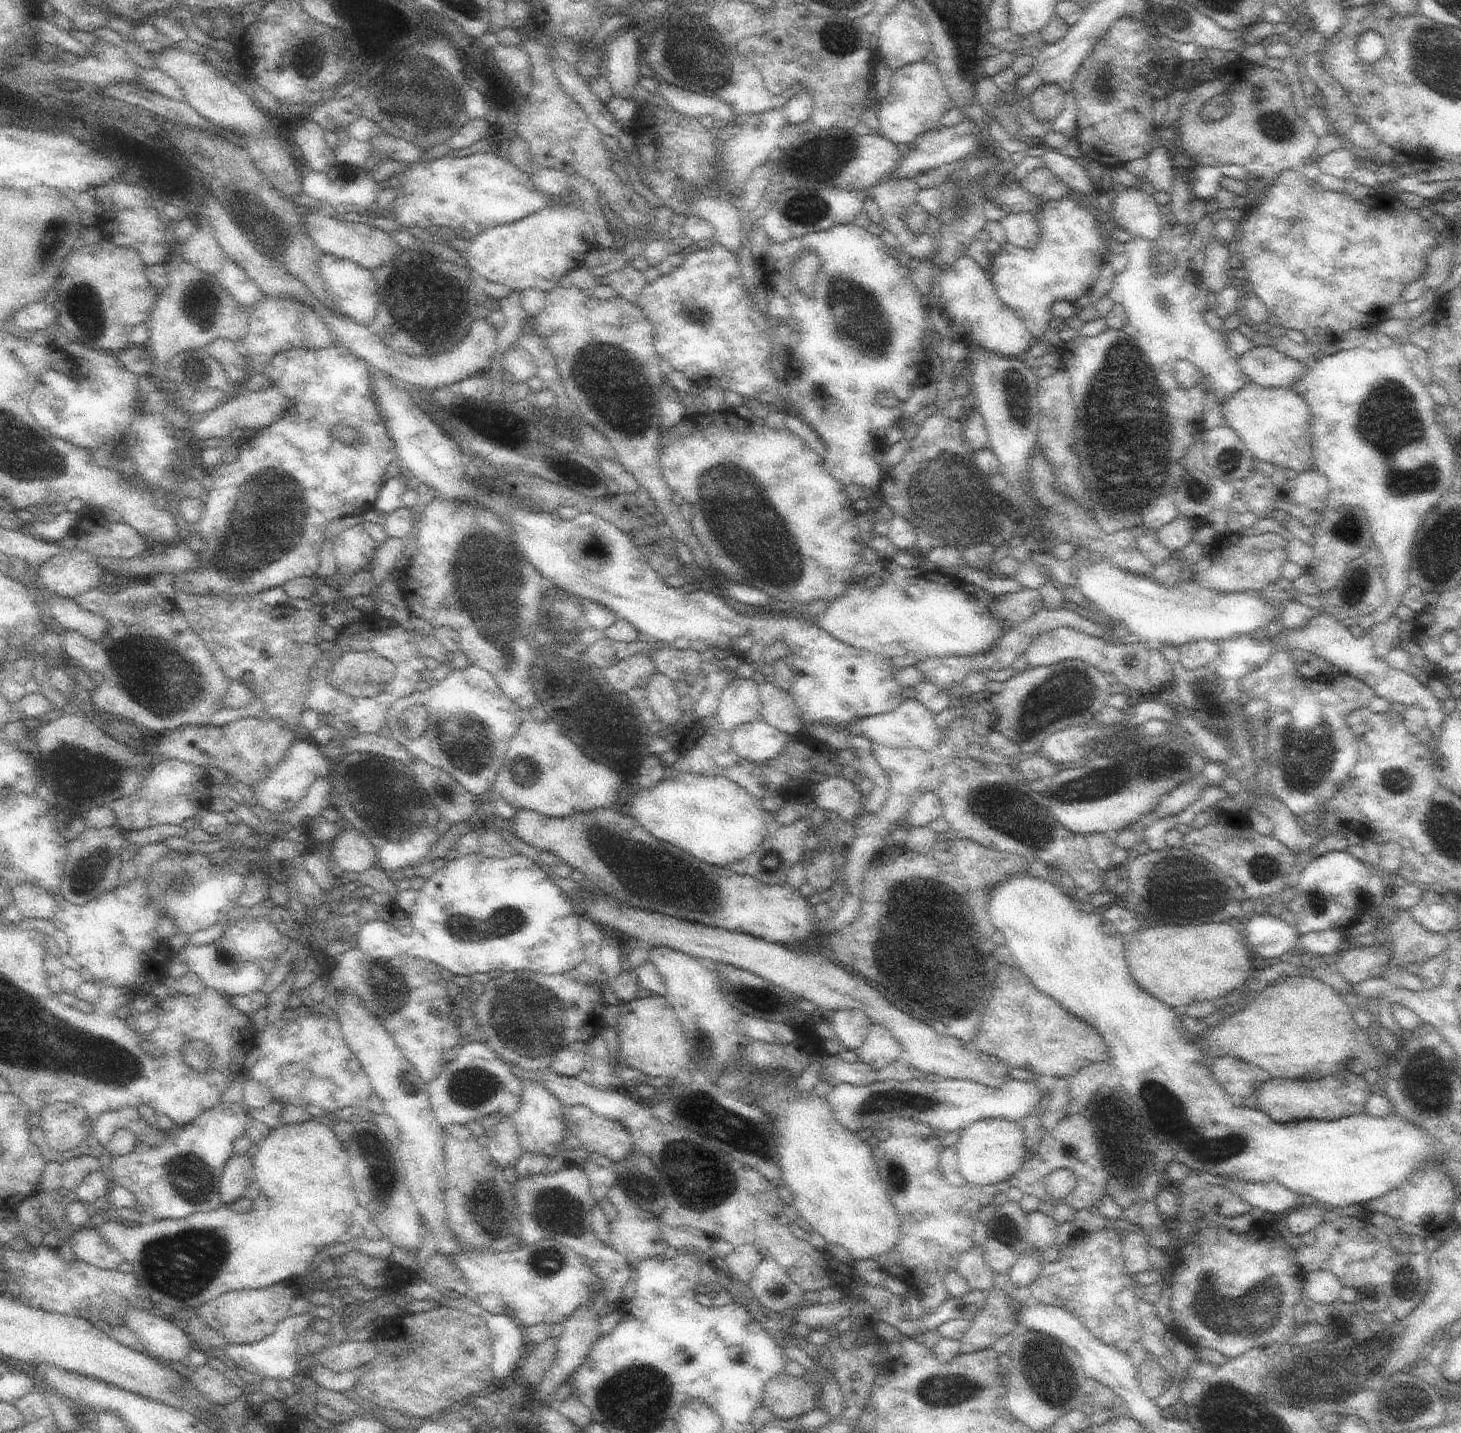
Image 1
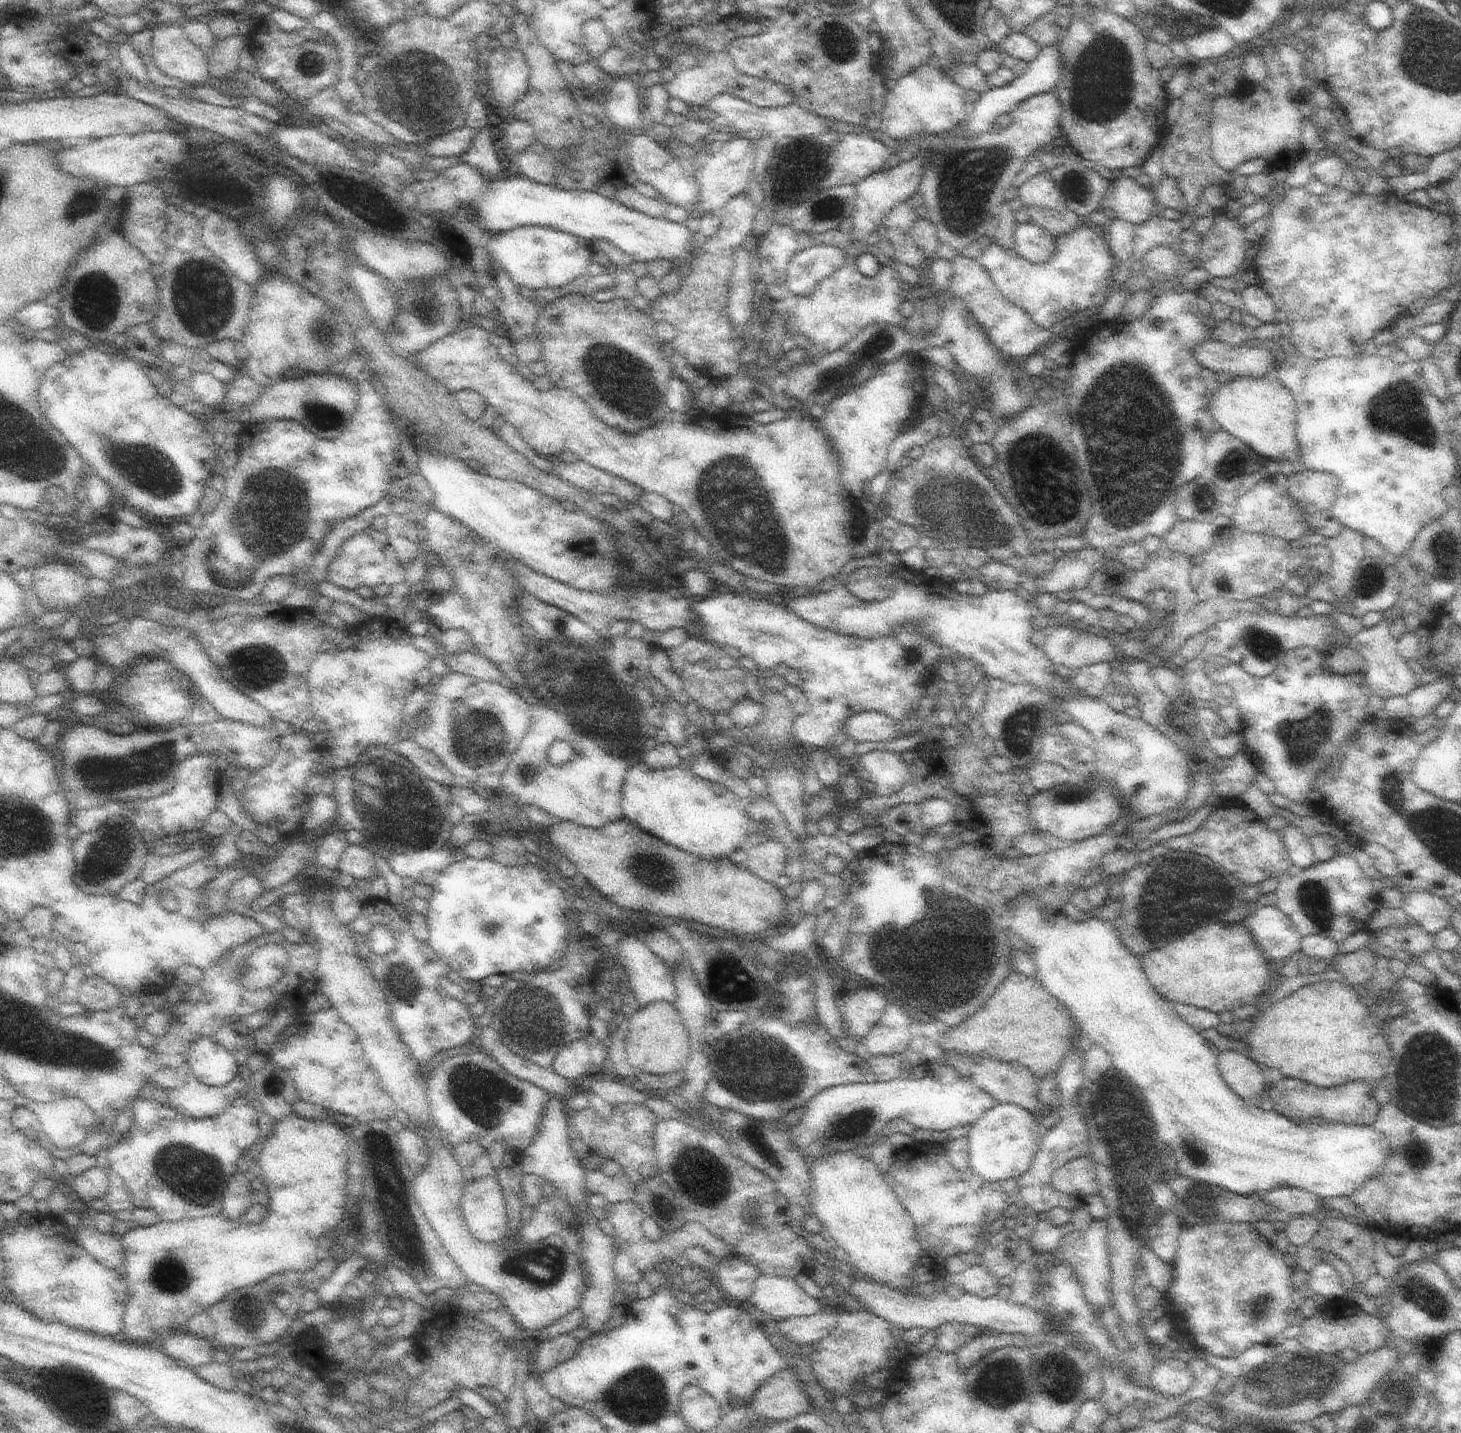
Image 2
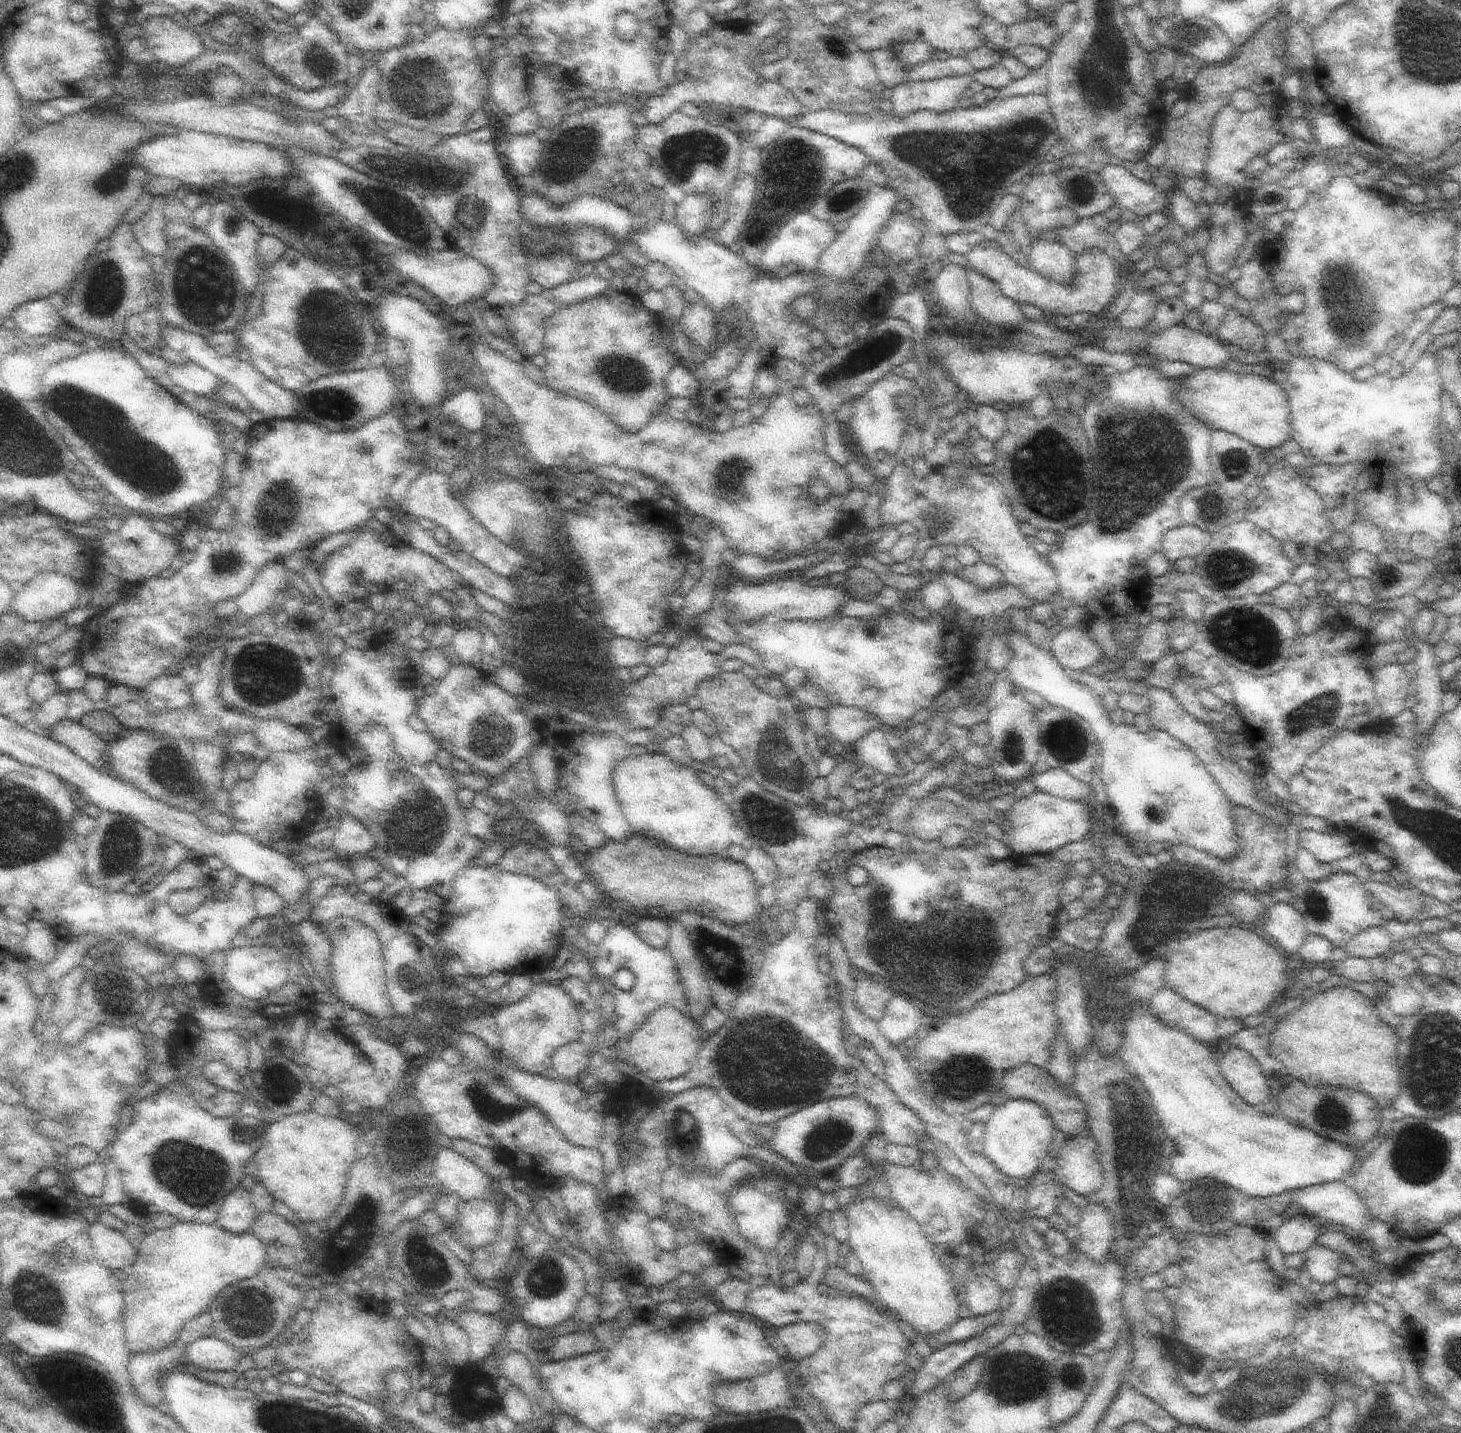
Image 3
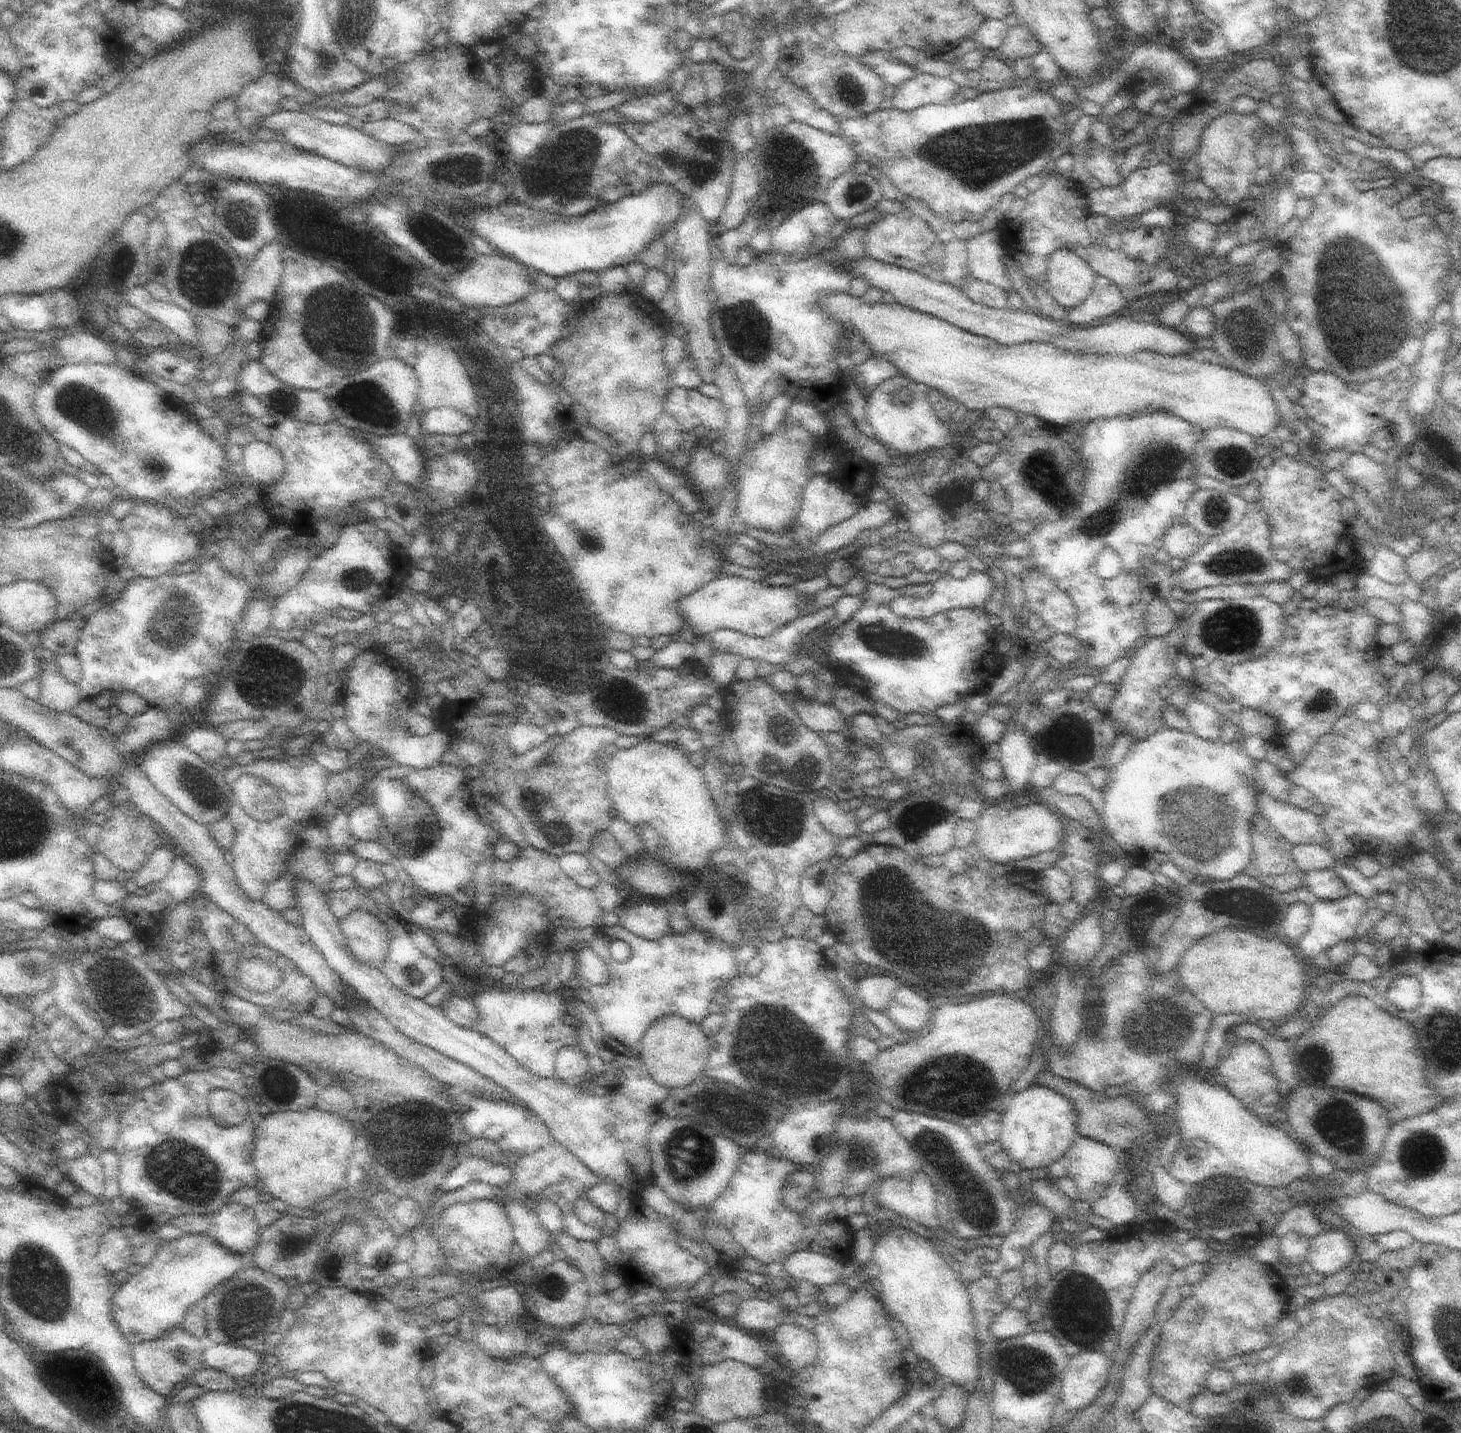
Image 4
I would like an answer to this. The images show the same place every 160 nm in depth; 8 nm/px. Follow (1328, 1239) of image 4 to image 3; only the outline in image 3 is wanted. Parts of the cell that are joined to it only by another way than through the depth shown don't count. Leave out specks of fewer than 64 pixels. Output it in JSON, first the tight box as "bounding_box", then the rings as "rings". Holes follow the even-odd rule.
{"bounding_box":[1304,1244,1342,1286],"rings":[[[1314,1244],[1306,1253],[1306,1263],[1304,1267],[1305,1281],[1314,1281],[1322,1286],[1332,1284],[1342,1276],[1340,1264],[1342,1264],[1342,1254]]]}

